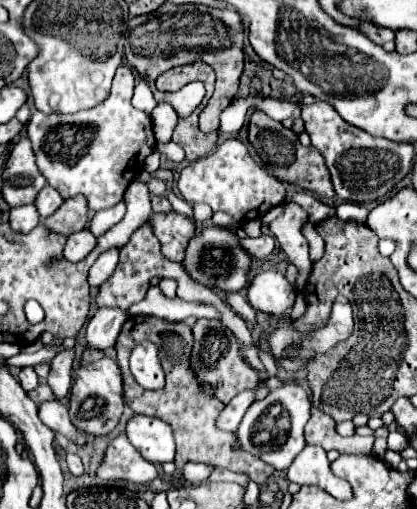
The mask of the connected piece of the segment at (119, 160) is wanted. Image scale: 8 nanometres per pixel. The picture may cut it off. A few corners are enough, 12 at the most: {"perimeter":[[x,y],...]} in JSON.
{"perimeter":[[134,70],[68,116],[32,114],[38,168],[64,200],[116,206],[154,152]]}

